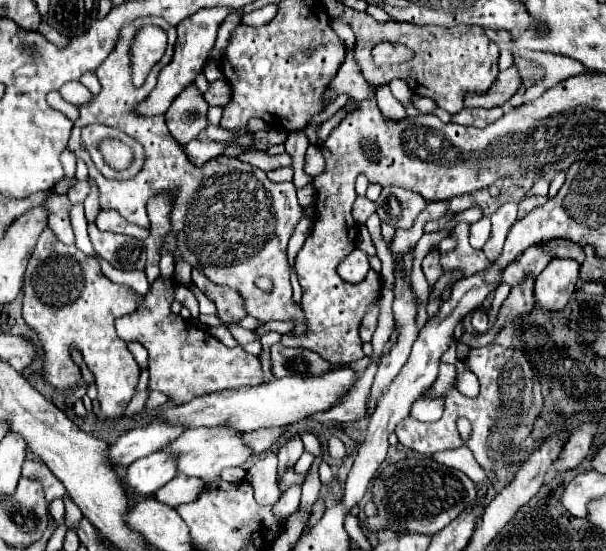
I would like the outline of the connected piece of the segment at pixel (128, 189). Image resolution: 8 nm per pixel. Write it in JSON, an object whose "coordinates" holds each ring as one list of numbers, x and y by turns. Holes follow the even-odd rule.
{"coordinates":[[144,18,144,20,134,20,132,24,126,24,120,32,120,40,116,44,116,48,110,52,110,56,104,60,104,64,100,64,100,68,96,70,96,76,102,84,102,92,98,96,94,96,94,100,80,108,80,120,74,123,70,140,67,148,74,150,74,154,78,158,84,158,84,162,88,164,90,170,90,178,94,178,94,182,98,184,100,190,100,208,102,210,118,210,122,214,122,218,130,224,142,226,146,230,150,230,150,220,148,220,148,212,146,212,146,204,152,196,156,194,170,194,174,200,172,212,170,212,170,232,164,238,162,250,164,252,180,252,180,256,196,270,200,270,210,282,218,284,218,286,228,286,236,292,240,292,242,300,244,300,244,310,248,316,254,316,262,322,268,320,282,320,282,322,296,322,294,326,294,334,302,336,306,332,306,316,300,304,296,304,292,300,292,286,290,286,290,278,288,278,288,258,286,258,286,244,290,234,294,232,300,216,302,216,302,206,298,204,296,198,296,188,292,182,272,182,264,170,242,162,234,156,218,156,212,158,208,162,204,162,202,166,196,166,190,162,190,158,184,152,184,146,178,144,172,134,168,132,166,120,164,116,142,116,136,112,136,104,140,104,156,86,156,76,160,72,160,68,164,68,174,52,174,42,176,42,176,28,166,24,166,20,156,20,156,18],[146,24,156,24,162,30,166,30,168,34,168,50,164,54,164,58,154,66,152,74,148,74,148,80,142,88,134,88,132,86,132,70,130,70,130,46,136,38,136,32,146,26],[86,124,104,124,104,126,112,126,118,128,122,132,126,132,128,136,132,136,134,140,138,140,144,146,144,166,142,170,132,178,132,180,108,180,104,178,98,168,94,166,94,162,90,160,90,154,81,143,81,128],[256,278,270,278,274,284,272,292,264,292,256,286]]}

